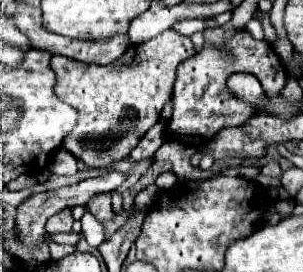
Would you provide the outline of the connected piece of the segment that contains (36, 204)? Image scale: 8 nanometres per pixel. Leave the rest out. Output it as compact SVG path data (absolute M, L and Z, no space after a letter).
M110 170L110 172L104 172L102 176L94 176L94 178L86 178L74 186L64 186L64 188L56 188L56 190L48 190L48 192L40 192L40 194L32 194L30 198L26 198L18 208L16 208L16 240L26 246L28 250L34 250L38 248L44 238L46 238L46 230L44 230L44 224L46 220L64 210L64 208L72 208L72 206L86 206L86 202L90 202L96 194L100 192L114 192L118 190L124 182L126 182L128 174L124 172L118 172L118 170Z

